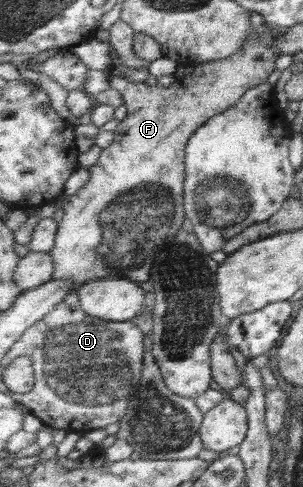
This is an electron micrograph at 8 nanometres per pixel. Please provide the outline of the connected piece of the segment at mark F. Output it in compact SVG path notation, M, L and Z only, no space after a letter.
M266 25L254 27L241 49L232 56L221 61L200 63L190 75L176 78L169 87L154 84L152 80L135 83L112 74L111 88L123 94L127 116L116 126L114 142L108 148L101 149L97 163L89 167L89 181L76 194L69 195L63 206L65 215L59 224L54 249L49 253L54 259L52 281L70 280L74 282L73 291L100 278L128 278L138 283L150 281L150 270L156 254L162 250L162 242L166 242L166 238L176 238L186 220L184 162L188 141L210 118L234 106L247 90L264 84L270 78L276 70L276 58L279 56L273 44L284 29L287 28L272 26L271 30Z

